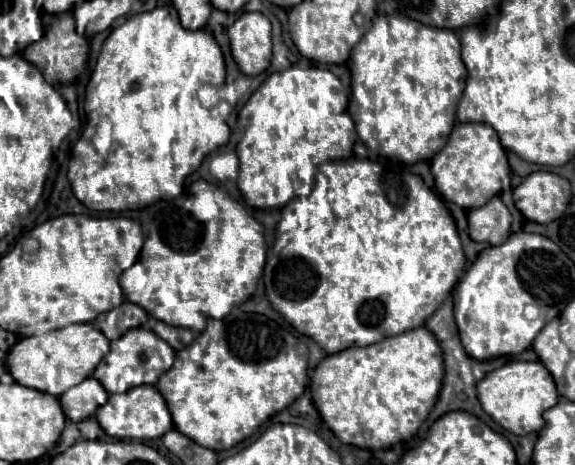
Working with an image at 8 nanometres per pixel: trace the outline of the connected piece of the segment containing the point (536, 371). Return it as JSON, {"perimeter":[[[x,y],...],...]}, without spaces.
{"perimeter":[[[510,362],[498,370],[492,370],[480,380],[476,392],[484,412],[496,424],[516,436],[540,432],[546,426],[542,414],[558,402],[554,378],[542,362]]]}

